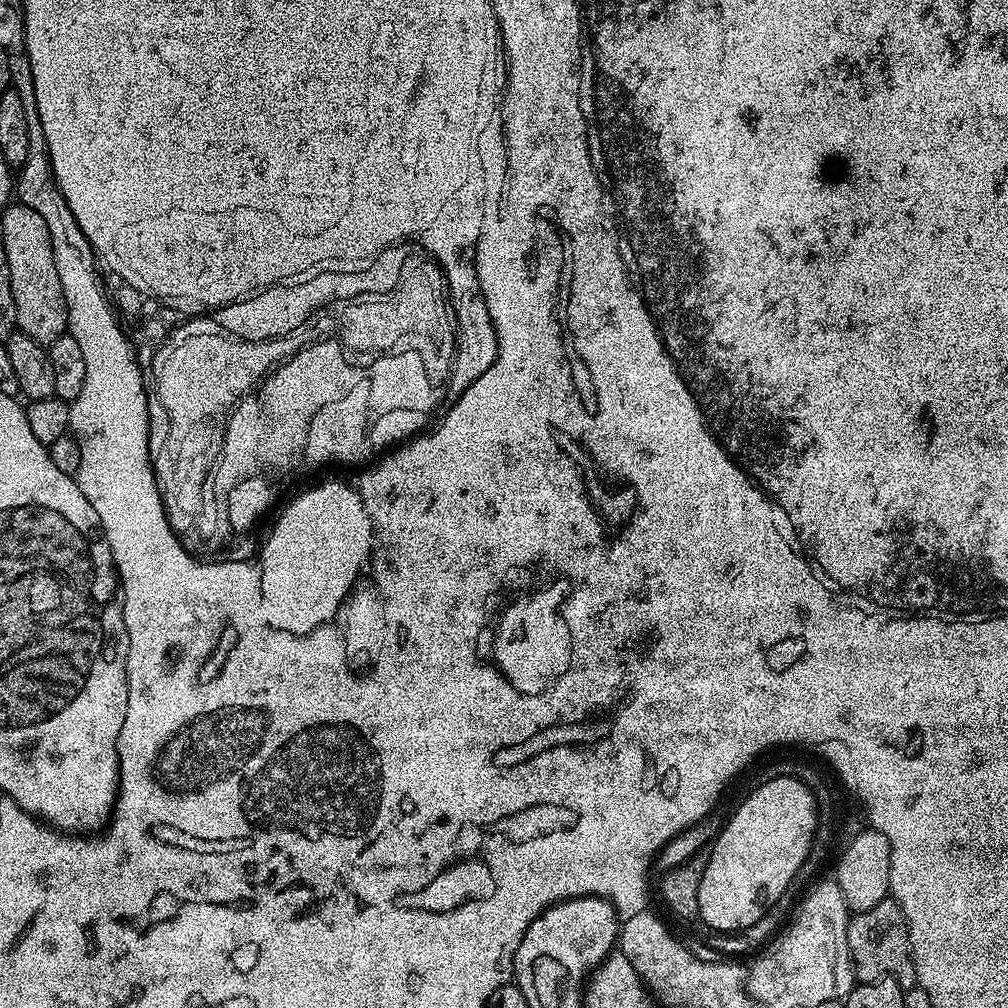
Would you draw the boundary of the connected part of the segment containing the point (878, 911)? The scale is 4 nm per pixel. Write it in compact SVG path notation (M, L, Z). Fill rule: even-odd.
M889 898L878 902L878 906L871 910L855 913L848 922L848 945L859 983L869 984L891 978L899 980L900 987L905 990L917 987L908 923L896 900Z

